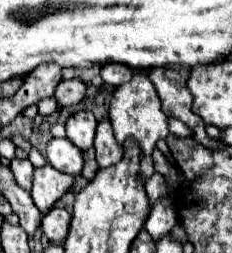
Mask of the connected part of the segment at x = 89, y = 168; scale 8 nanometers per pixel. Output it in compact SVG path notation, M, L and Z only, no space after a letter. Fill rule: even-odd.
M89 149L89 151L85 151L83 155L85 155L85 165L83 165L81 175L83 175L87 181L91 181L91 179L95 177L97 169L99 169L99 165L97 165L97 161L95 161L95 149Z

